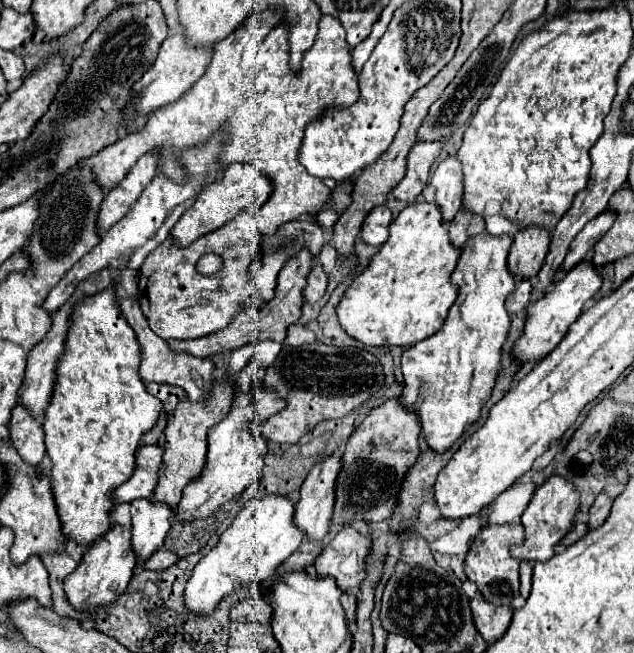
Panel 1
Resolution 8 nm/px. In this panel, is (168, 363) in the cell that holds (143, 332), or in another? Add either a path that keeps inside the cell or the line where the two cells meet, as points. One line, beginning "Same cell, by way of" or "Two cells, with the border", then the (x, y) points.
Same cell, by way of (165, 353)

